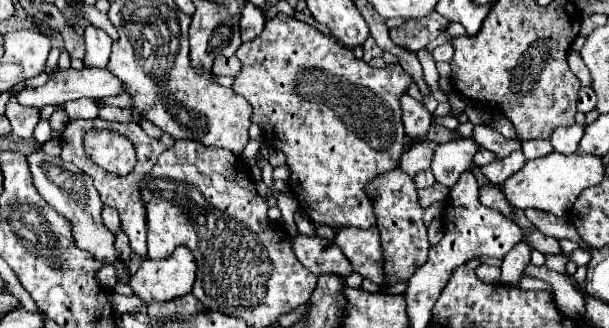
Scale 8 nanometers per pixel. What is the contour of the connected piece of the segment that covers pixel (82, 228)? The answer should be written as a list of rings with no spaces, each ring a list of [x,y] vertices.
[[[43,151],[31,153],[27,159],[29,159],[35,187],[41,193],[41,197],[59,215],[63,215],[71,221],[75,245],[81,247],[83,251],[87,251],[89,255],[93,255],[93,259],[101,261],[103,265],[113,265],[117,279],[123,283],[129,283],[129,265],[121,259],[119,251],[115,249],[115,233],[109,231],[101,221],[103,203],[97,195],[97,189],[93,187],[93,181],[85,179],[85,175],[81,175],[81,171],[77,171],[77,167],[73,167],[73,163],[69,163],[69,167],[63,167],[63,161],[59,157],[49,157]]]

